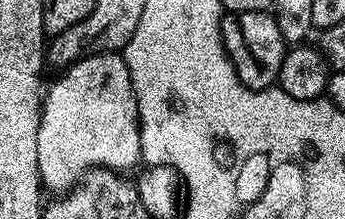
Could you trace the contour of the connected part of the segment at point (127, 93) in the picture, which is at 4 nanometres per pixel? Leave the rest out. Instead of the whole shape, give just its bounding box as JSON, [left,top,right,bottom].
[38,51,142,192]

